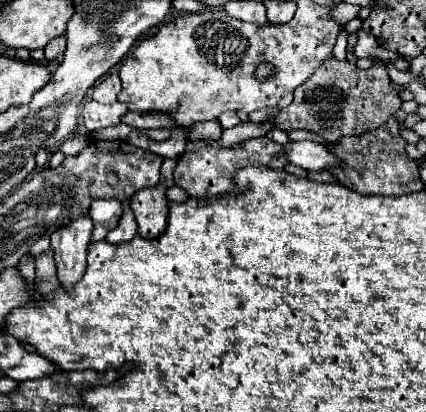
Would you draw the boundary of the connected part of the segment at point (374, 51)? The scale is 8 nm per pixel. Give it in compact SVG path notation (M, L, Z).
M363 29L358 31L358 41L354 47L354 53L358 59L365 57L379 57L384 60L394 61L397 58L404 58L402 55L387 51L387 49L379 47L375 37L367 33Z

